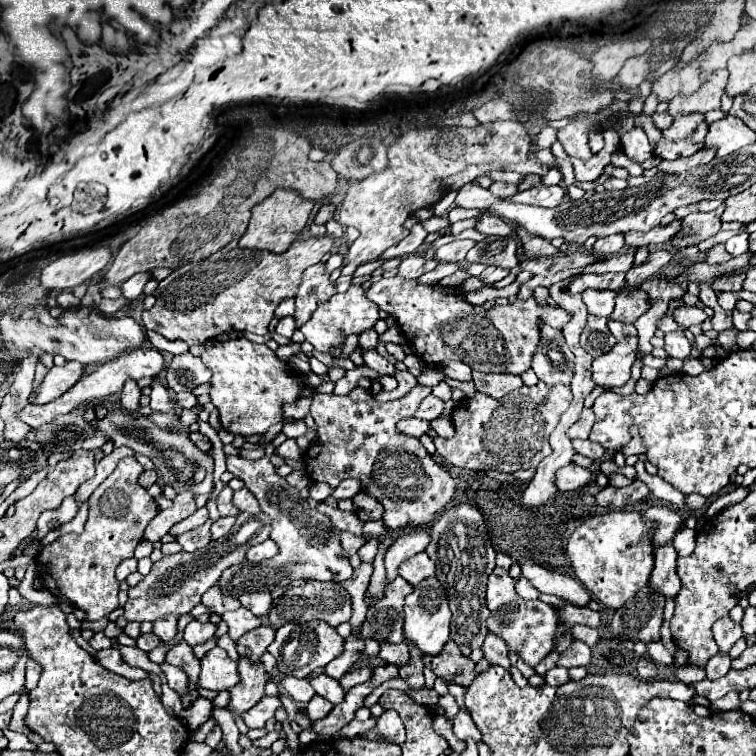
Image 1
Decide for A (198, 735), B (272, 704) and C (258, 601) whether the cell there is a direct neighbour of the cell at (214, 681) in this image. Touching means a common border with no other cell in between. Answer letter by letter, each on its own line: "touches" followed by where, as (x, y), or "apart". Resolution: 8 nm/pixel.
A: apart
B: apart
C: apart

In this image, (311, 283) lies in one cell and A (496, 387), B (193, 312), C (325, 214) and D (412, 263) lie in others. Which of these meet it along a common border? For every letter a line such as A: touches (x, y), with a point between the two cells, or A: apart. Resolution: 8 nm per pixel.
A: apart
B: touches (301, 277)
C: apart
D: apart

